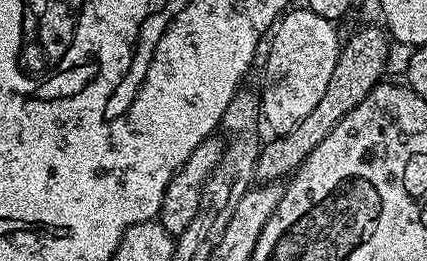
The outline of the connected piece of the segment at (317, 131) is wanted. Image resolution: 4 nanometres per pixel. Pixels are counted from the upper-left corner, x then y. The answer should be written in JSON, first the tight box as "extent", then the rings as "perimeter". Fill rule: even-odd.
{"extent":[255,24,392,183],"perimeter":[[[379,24],[363,26],[360,30],[353,31],[348,38],[346,35],[339,48],[337,68],[333,68],[333,76],[329,79],[325,96],[321,96],[317,108],[313,108],[313,112],[309,112],[309,116],[305,116],[305,120],[301,120],[297,128],[282,136],[272,137],[272,142],[264,141],[260,145],[255,165],[255,176],[260,183],[290,179],[309,156],[309,152],[313,152],[313,148],[317,148],[317,144],[321,144],[321,140],[325,140],[325,136],[329,136],[329,132],[337,128],[340,120],[353,112],[353,108],[357,108],[357,104],[361,104],[361,100],[365,100],[365,96],[369,96],[369,92],[373,92],[373,88],[384,81],[391,43],[392,39],[386,29]]]}

